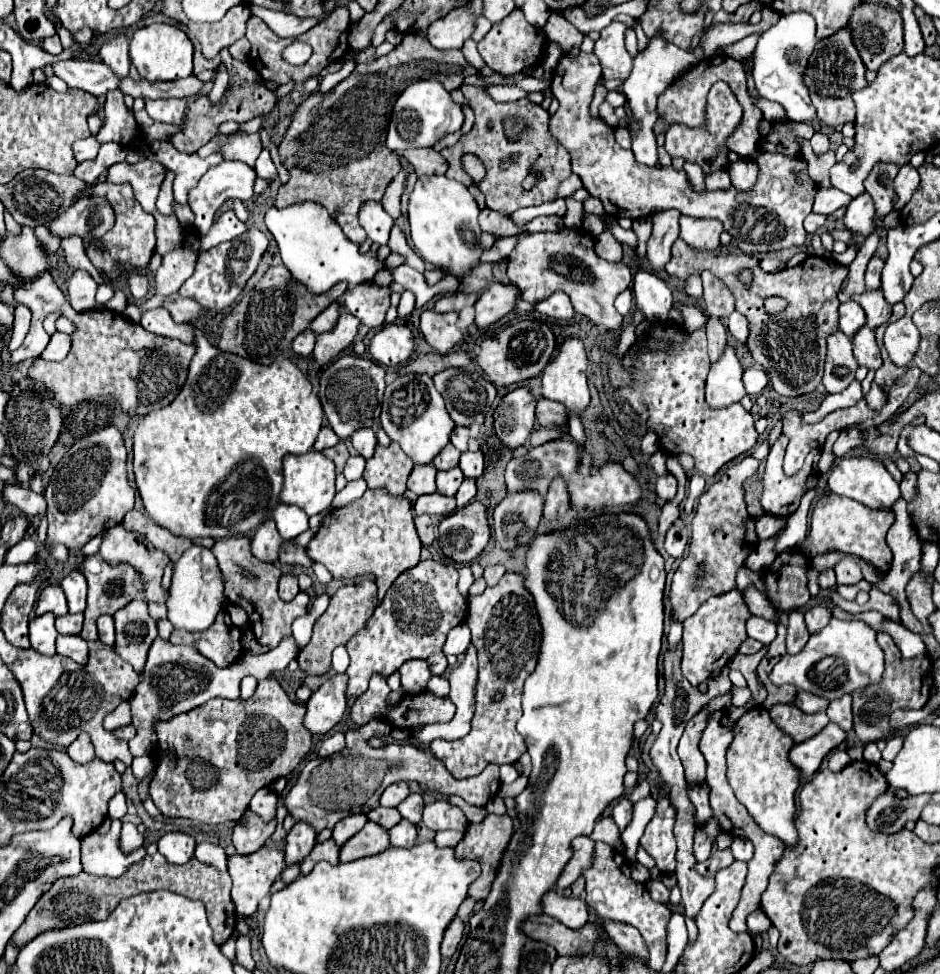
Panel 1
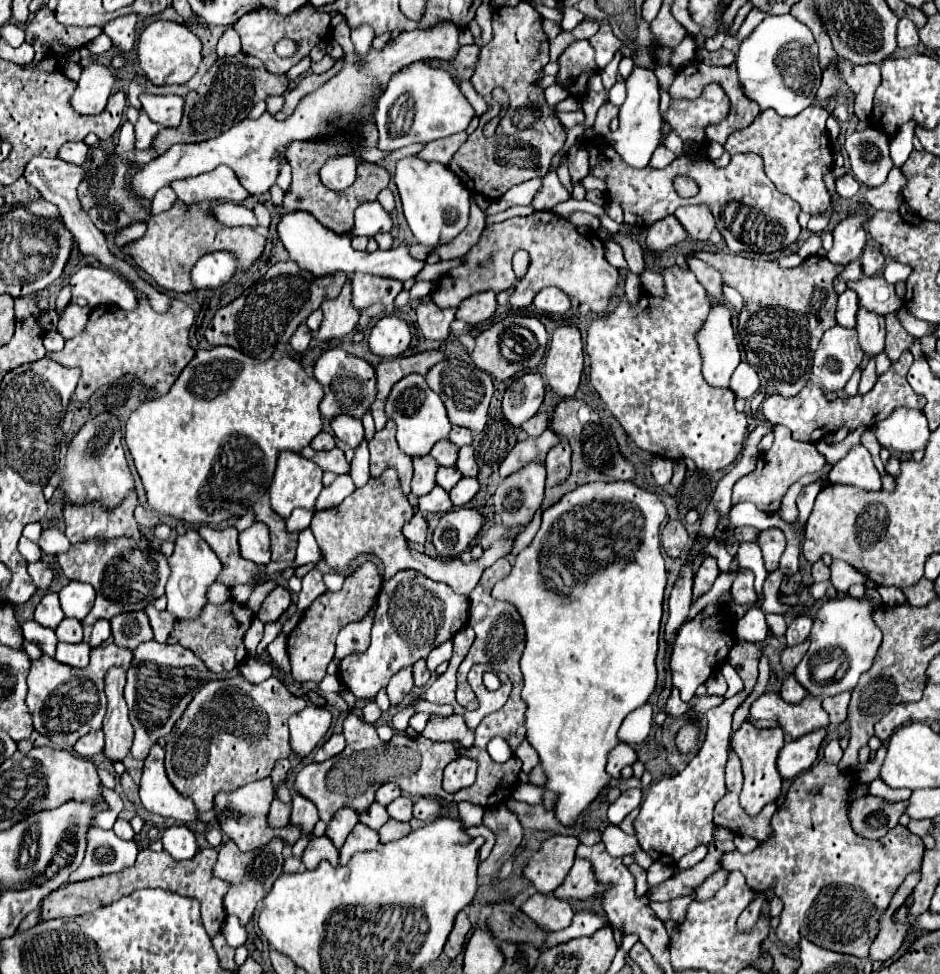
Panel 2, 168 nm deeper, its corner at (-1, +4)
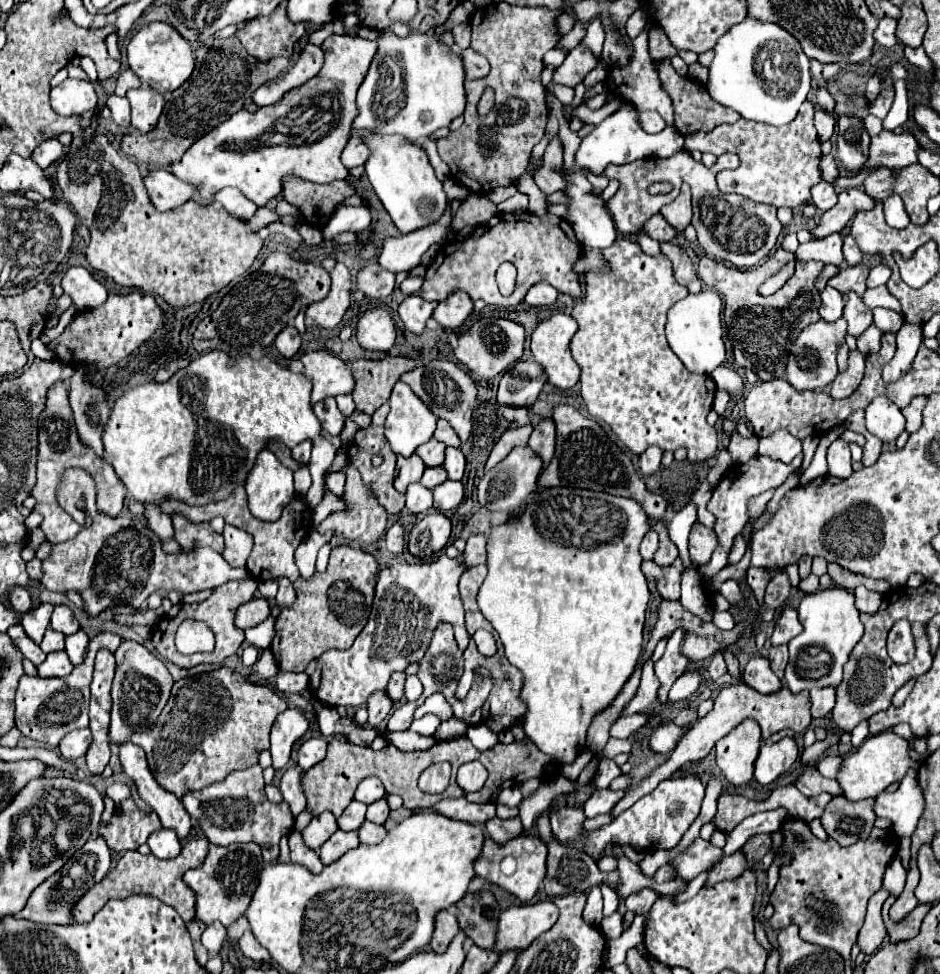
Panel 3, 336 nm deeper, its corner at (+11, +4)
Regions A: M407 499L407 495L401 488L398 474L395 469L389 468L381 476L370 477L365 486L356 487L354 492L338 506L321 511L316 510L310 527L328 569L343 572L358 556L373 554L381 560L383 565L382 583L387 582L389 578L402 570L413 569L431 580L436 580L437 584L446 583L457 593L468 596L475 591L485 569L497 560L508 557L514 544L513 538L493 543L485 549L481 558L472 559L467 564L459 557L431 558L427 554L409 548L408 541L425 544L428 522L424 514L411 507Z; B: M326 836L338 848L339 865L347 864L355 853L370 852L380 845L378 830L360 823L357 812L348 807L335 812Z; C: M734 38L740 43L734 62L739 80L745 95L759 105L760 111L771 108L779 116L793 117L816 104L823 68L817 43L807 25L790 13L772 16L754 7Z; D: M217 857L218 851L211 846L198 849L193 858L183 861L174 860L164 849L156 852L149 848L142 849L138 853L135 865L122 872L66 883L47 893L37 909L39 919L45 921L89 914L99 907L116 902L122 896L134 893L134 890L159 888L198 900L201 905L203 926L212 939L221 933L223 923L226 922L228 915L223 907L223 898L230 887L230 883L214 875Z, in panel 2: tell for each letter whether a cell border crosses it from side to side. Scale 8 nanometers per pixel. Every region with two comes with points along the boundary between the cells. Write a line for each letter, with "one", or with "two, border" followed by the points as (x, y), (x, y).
A: two, border (415, 510), (402, 527), (402, 534), (408, 540)
B: two, border (359, 823), (352, 828), (342, 846), (338, 849)
C: two, border (766, 14), (752, 31), (739, 42)
D: one

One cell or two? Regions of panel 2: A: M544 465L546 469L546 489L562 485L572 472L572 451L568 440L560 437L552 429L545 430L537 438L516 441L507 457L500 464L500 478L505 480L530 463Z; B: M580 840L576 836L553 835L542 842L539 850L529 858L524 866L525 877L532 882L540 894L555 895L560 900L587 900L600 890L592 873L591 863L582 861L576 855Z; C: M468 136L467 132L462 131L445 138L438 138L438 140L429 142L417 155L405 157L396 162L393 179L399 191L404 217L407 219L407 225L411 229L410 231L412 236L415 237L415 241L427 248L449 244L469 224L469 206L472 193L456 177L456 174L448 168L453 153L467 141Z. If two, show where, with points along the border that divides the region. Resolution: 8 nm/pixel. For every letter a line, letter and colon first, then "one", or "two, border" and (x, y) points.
A: two, border (560, 437), (559, 443), (546, 454), (543, 460), (544, 464)
B: two, border (577, 856), (573, 860), (568, 874), (553, 893)
C: two, border (415, 156), (425, 160), (436, 160), (447, 165)

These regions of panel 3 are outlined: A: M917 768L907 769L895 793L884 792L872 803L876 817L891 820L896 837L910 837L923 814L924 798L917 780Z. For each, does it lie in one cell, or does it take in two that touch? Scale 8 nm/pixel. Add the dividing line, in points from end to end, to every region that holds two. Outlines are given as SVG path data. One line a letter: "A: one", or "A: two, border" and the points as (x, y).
A: one

